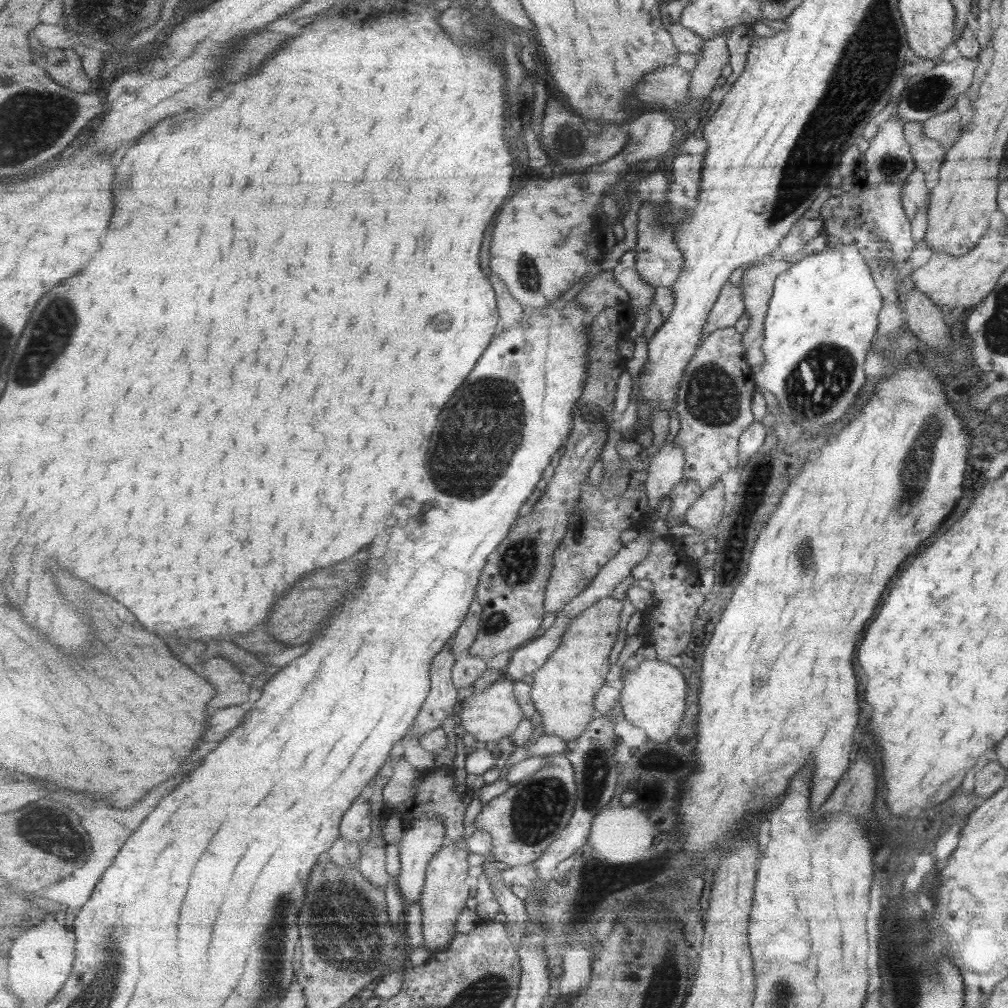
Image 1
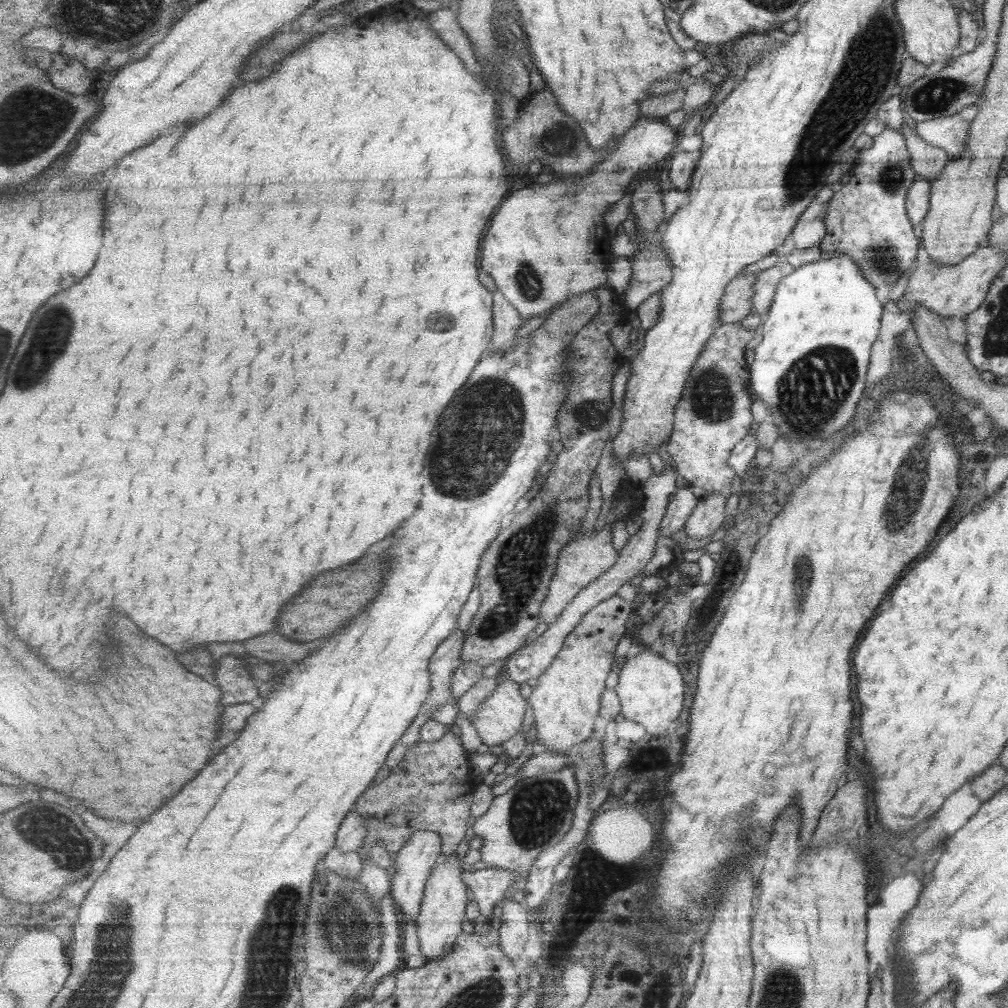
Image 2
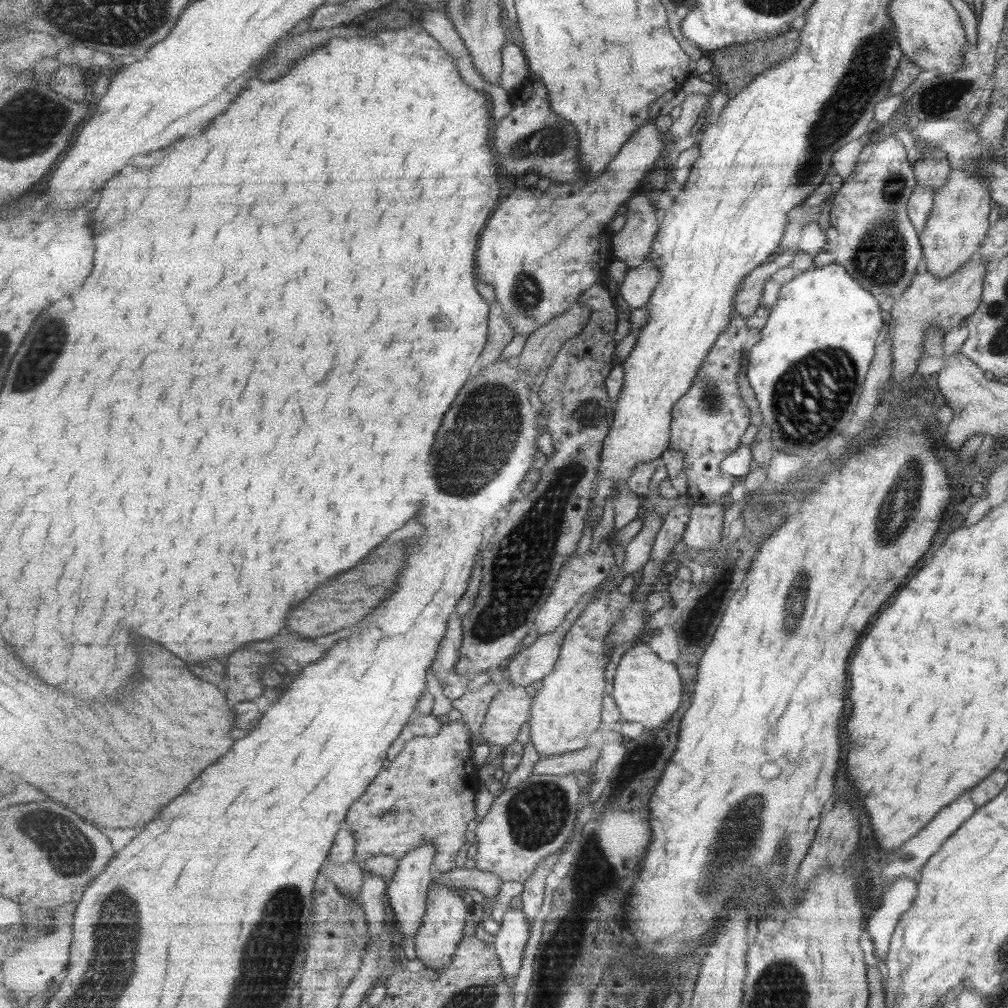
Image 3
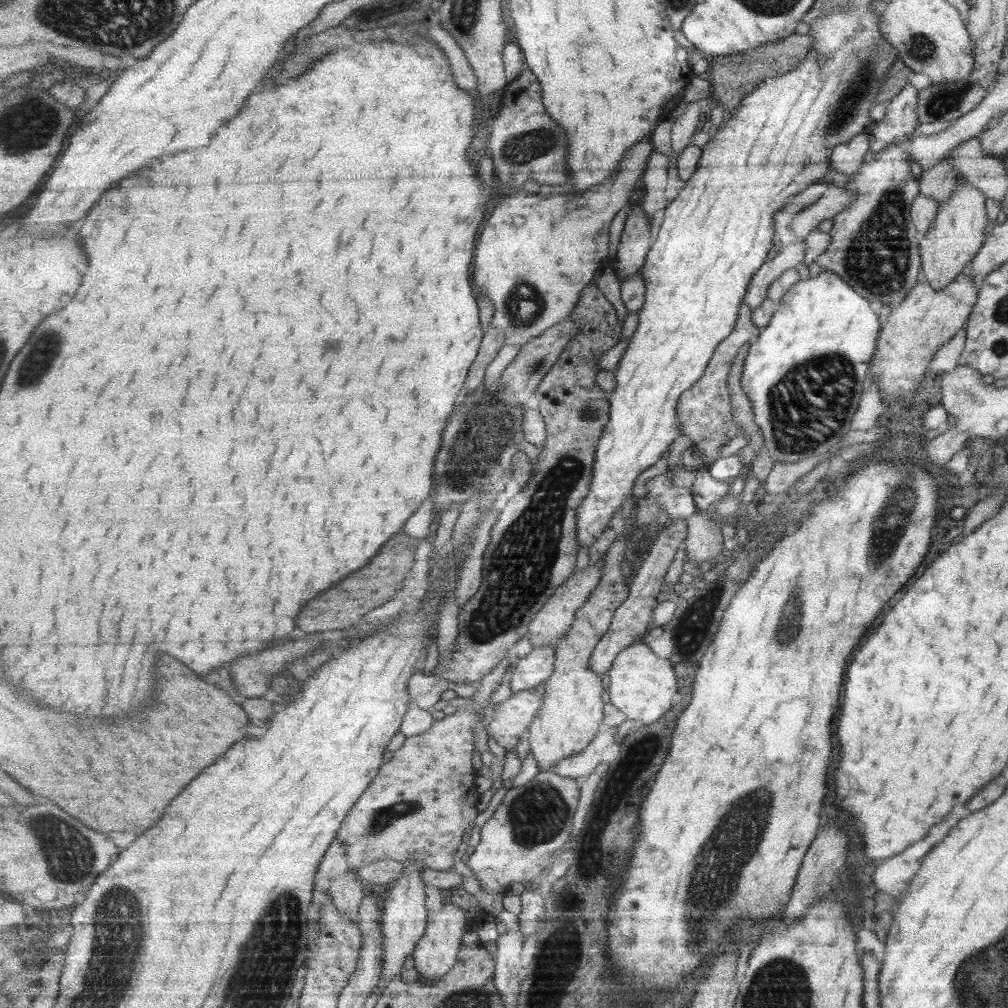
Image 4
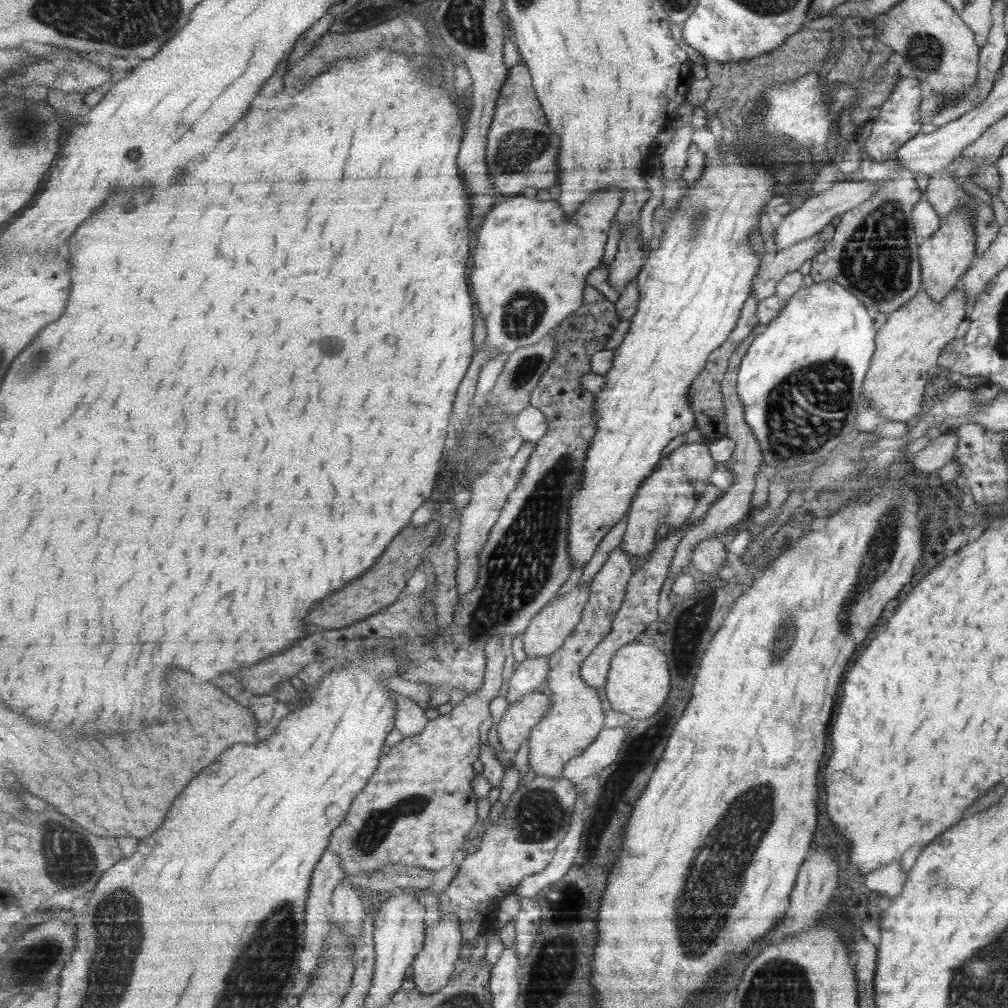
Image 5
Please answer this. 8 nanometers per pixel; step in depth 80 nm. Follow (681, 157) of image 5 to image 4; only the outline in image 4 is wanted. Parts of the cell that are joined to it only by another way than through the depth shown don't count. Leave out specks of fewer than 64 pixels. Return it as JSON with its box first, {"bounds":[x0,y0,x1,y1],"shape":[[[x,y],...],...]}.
{"bounds":[672,101,707,162],"shape":[[[694,101],[686,106],[683,114],[673,118],[674,125],[672,127],[672,150],[677,153],[676,159],[678,162],[679,155],[689,146],[689,140],[694,136],[701,114],[707,113],[704,104],[699,101]]]}

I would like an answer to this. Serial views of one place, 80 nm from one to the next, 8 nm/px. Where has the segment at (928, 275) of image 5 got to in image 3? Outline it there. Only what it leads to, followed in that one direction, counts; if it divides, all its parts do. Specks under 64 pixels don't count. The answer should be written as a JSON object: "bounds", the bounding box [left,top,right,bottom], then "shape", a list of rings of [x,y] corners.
{"bounds":[918,168,992,278],"shape":[[[950,168],[949,176],[943,186],[934,191],[932,198],[931,213],[925,222],[925,227],[918,233],[918,241],[922,250],[922,257],[925,260],[925,268],[931,276],[945,278],[953,274],[962,264],[965,264],[970,257],[978,250],[978,246],[983,242],[987,231],[989,230],[989,202],[992,198],[989,196],[987,187],[982,184],[980,176],[976,176],[974,170],[957,170]]]}

